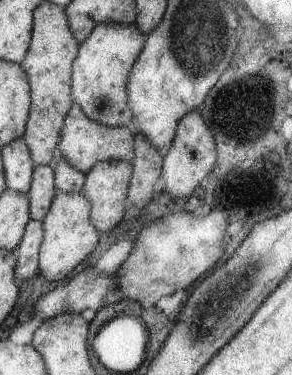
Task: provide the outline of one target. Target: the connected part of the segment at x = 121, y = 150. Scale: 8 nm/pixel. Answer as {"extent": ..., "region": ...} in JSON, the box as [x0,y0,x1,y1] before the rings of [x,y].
{"extent":[58,103,135,173],"region":[[[74,103],[66,115],[58,150],[72,167],[87,173],[95,164],[123,160],[133,162],[135,131],[129,126],[111,127],[88,118],[78,103]]]}

